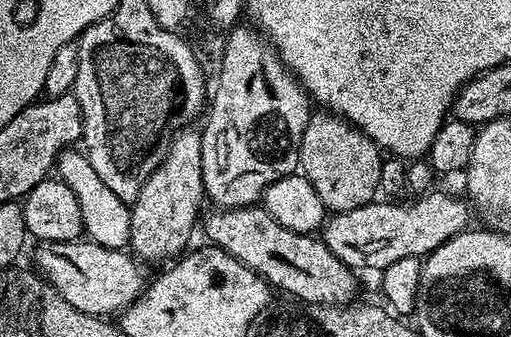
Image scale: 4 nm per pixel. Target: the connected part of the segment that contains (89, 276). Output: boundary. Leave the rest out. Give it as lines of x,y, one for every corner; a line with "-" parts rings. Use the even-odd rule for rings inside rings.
91,240
40,242
37,247
36,266
44,273
41,274
43,281
56,289
66,304
74,304
78,312
115,315
125,310
146,289
141,263
124,250
111,250

